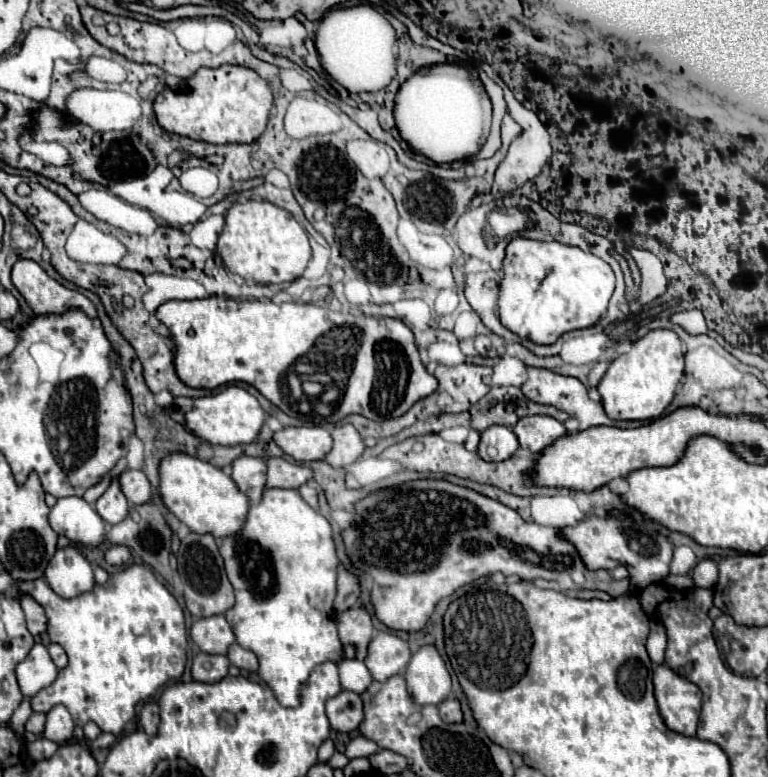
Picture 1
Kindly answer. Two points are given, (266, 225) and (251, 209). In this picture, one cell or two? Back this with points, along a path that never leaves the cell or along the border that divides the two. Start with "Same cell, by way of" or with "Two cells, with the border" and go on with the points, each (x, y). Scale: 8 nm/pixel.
Same cell, by way of (259, 216)

